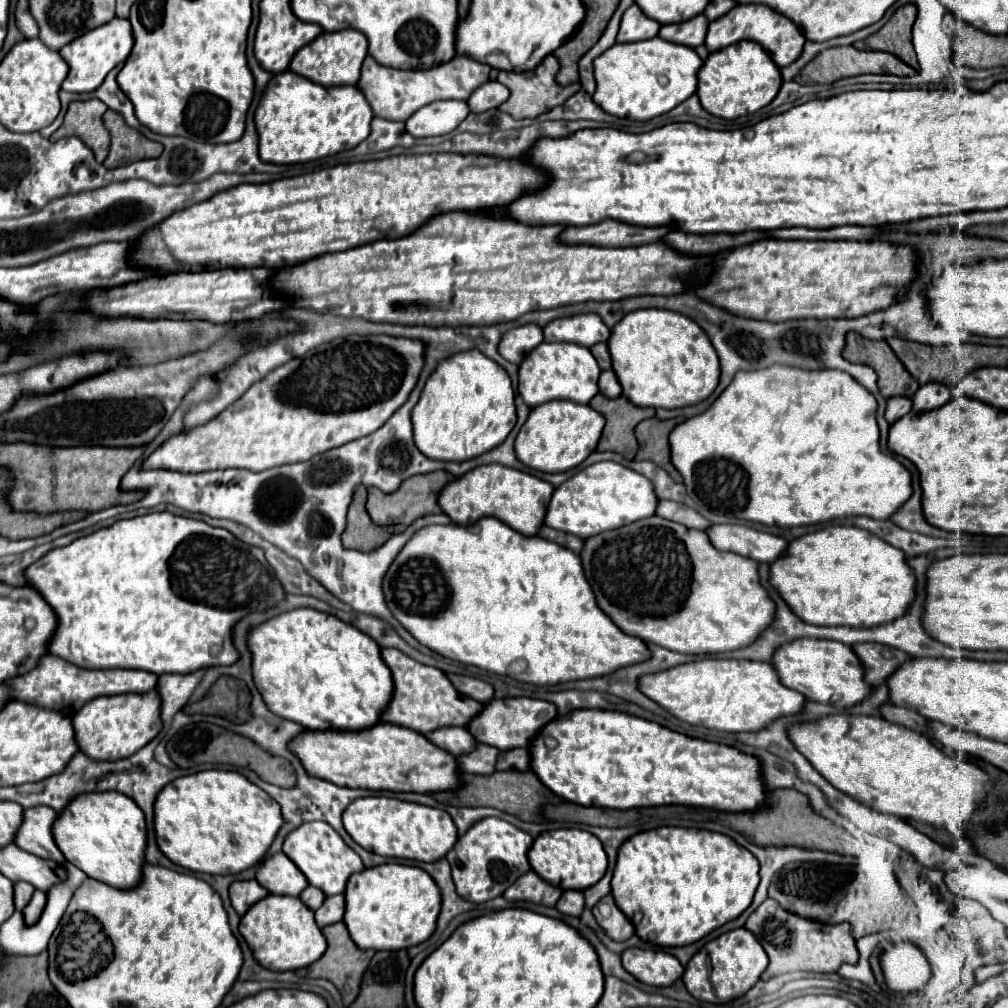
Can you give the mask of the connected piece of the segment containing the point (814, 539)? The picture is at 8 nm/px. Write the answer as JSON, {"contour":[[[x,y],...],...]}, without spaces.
{"contour":[[[830,525],[814,533],[794,539],[782,557],[770,563],[770,585],[780,593],[786,605],[802,621],[810,625],[846,625],[846,627],[876,627],[890,623],[906,613],[914,599],[914,575],[904,553],[866,529],[852,525]]]}

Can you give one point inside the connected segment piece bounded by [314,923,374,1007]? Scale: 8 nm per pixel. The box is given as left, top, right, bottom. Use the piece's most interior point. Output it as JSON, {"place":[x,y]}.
{"place":[345,967]}

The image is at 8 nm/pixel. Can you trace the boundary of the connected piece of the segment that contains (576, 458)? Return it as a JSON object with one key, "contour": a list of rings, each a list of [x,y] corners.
{"contour":[[[548,401],[534,407],[522,425],[514,447],[516,457],[530,469],[546,473],[562,473],[580,465],[598,445],[604,429],[604,417],[590,405],[580,405],[574,401]]]}

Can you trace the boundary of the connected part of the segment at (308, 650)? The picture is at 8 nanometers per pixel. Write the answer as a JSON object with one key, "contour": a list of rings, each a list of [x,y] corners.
{"contour":[[[306,607],[282,613],[280,617],[274,617],[252,629],[248,645],[254,655],[254,683],[266,707],[270,707],[274,715],[296,721],[308,731],[362,731],[380,723],[382,711],[386,711],[390,705],[394,681],[388,665],[382,661],[378,643],[334,615]]]}

